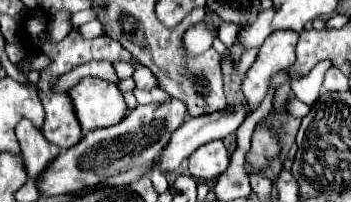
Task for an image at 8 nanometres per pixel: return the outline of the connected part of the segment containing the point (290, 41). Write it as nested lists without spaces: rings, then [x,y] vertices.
[[[274,31],[260,47],[254,65],[248,69],[242,83],[246,103],[254,111],[266,97],[272,75],[294,63],[294,47],[298,43],[298,31]]]

